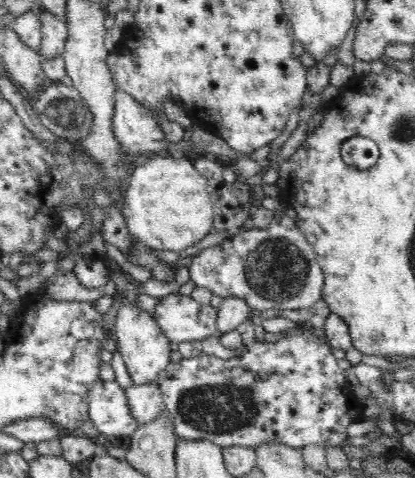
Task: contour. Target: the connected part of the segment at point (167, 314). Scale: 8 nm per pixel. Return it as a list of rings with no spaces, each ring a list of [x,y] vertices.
[[[179,292],[164,296],[153,313],[169,340],[176,343],[219,334],[218,308]]]

